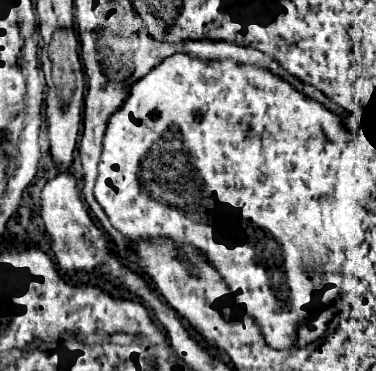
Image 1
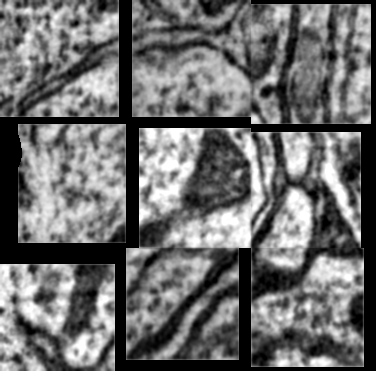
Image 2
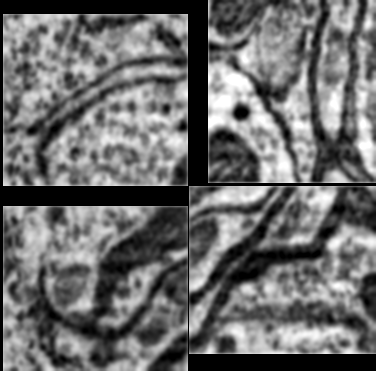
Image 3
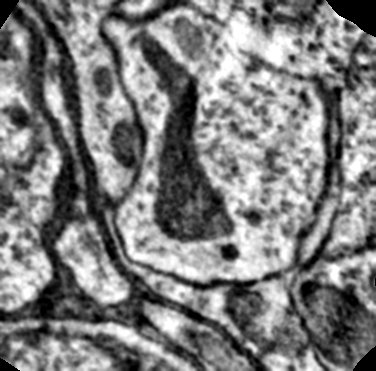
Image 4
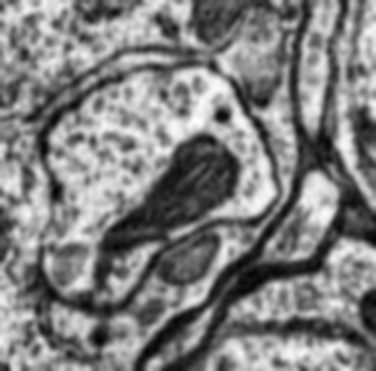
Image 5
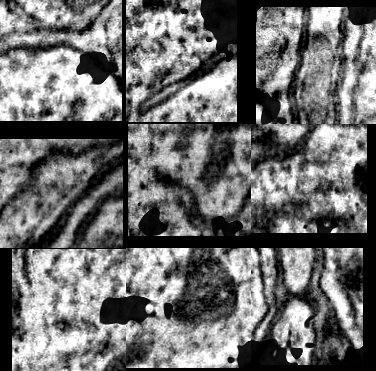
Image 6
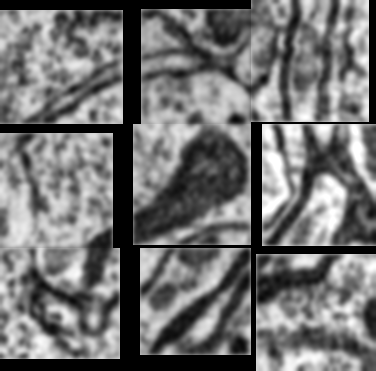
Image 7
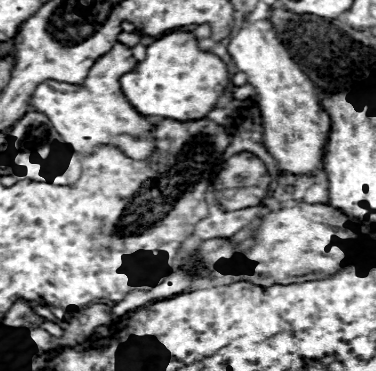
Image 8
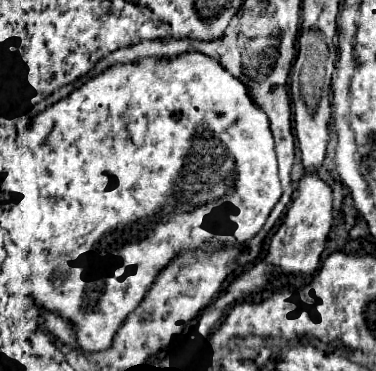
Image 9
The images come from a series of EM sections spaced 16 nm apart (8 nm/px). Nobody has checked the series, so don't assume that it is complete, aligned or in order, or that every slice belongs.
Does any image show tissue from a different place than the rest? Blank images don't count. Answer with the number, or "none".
8

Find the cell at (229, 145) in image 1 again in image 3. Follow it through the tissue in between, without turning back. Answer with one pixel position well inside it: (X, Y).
(151, 171)

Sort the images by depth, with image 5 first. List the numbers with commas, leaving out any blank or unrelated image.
5, 3, 7, 4, 1, 9, 2, 6

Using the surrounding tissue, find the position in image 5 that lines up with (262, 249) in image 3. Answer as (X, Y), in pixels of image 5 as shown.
(261, 266)

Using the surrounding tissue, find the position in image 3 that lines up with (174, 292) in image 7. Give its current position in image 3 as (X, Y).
(163, 328)

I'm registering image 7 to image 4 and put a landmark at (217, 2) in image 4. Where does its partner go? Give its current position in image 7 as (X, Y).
(13, 251)

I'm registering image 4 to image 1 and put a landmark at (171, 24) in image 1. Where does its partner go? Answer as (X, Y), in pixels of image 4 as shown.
(314, 288)

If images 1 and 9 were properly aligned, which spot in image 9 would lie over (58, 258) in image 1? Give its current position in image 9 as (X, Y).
(317, 258)

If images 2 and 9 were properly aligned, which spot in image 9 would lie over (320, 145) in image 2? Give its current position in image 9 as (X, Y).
(336, 137)

